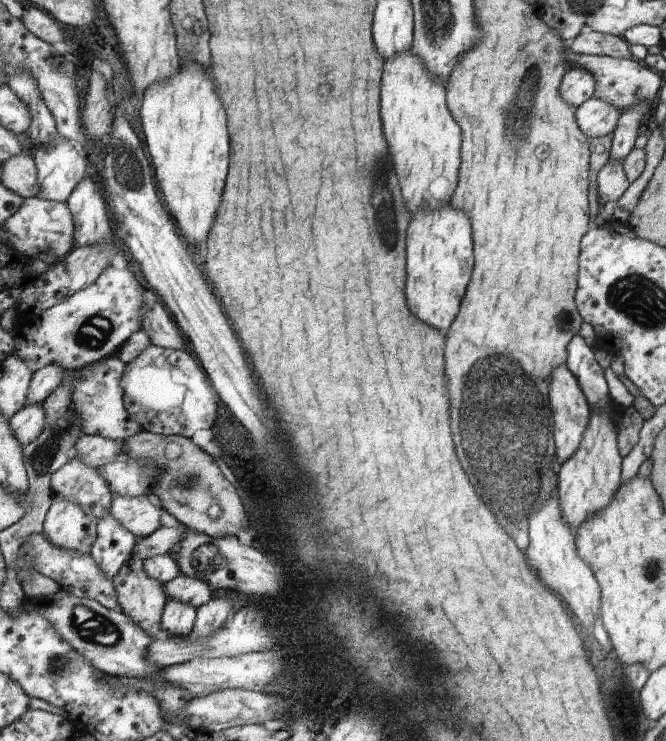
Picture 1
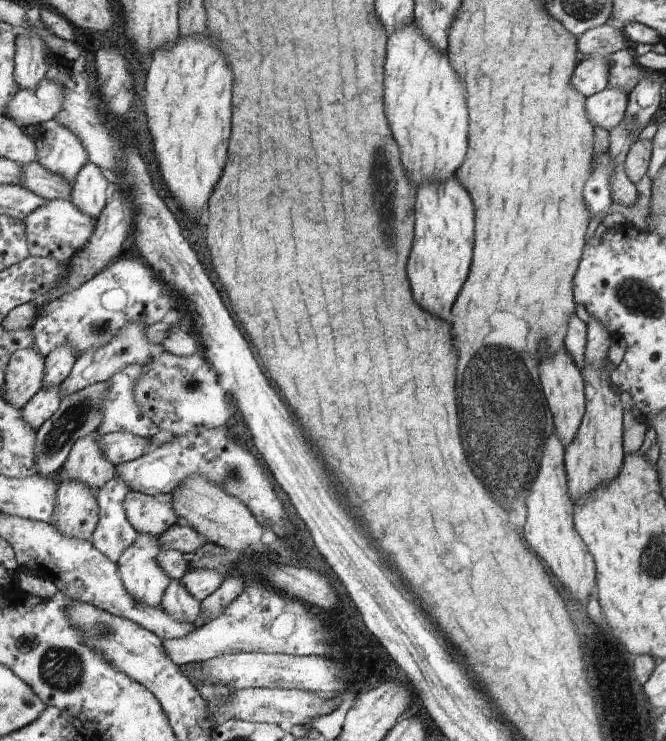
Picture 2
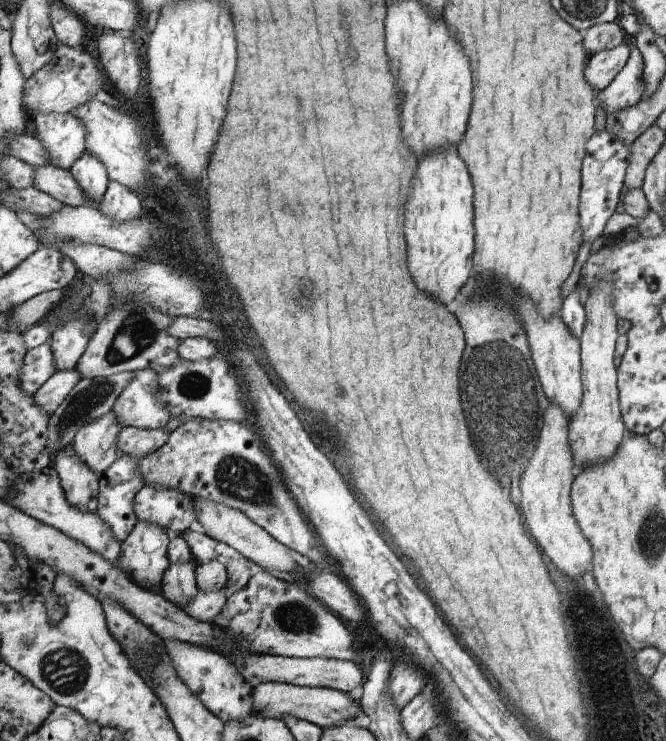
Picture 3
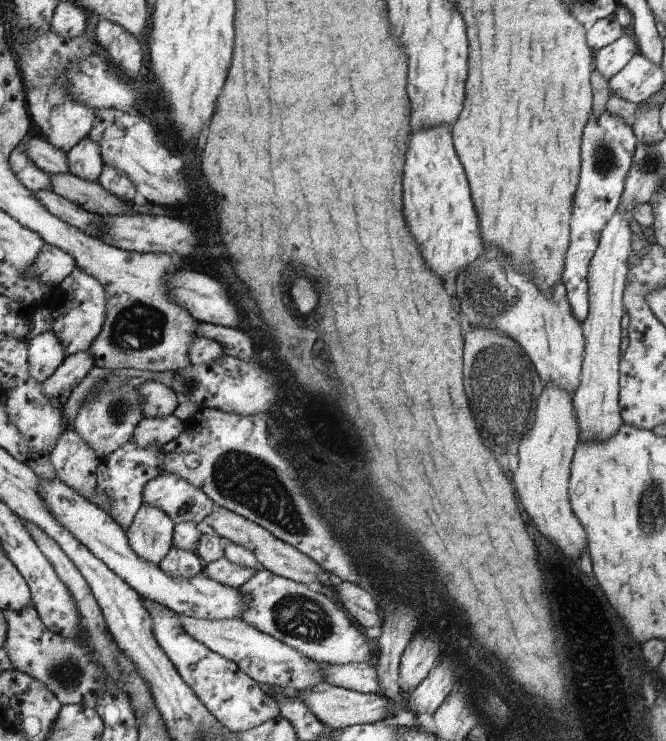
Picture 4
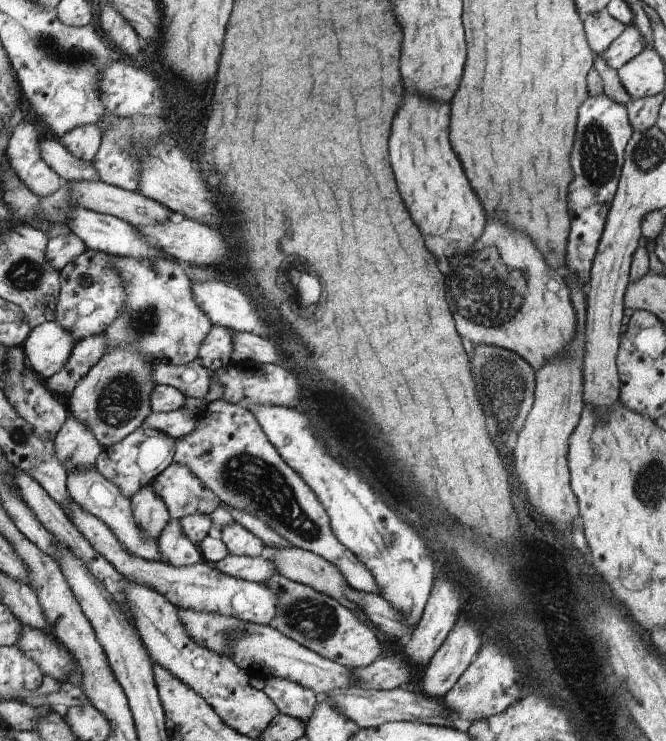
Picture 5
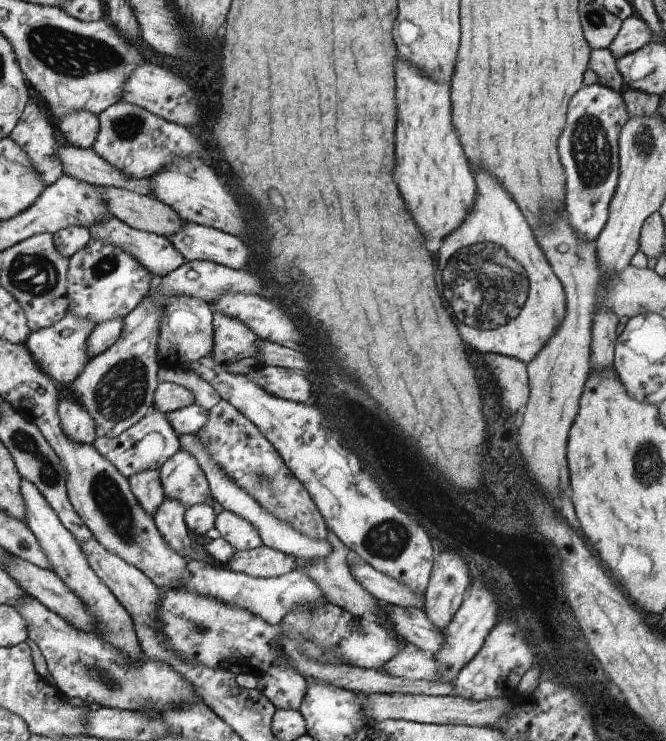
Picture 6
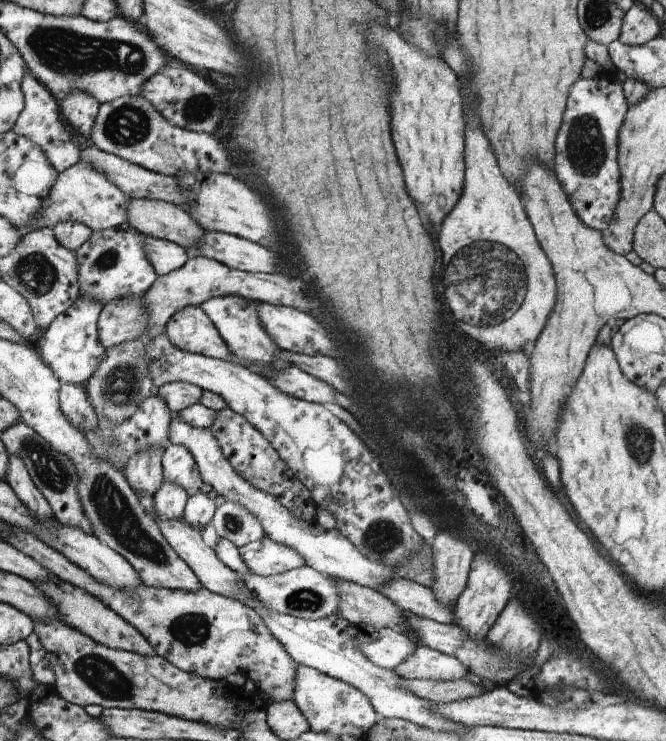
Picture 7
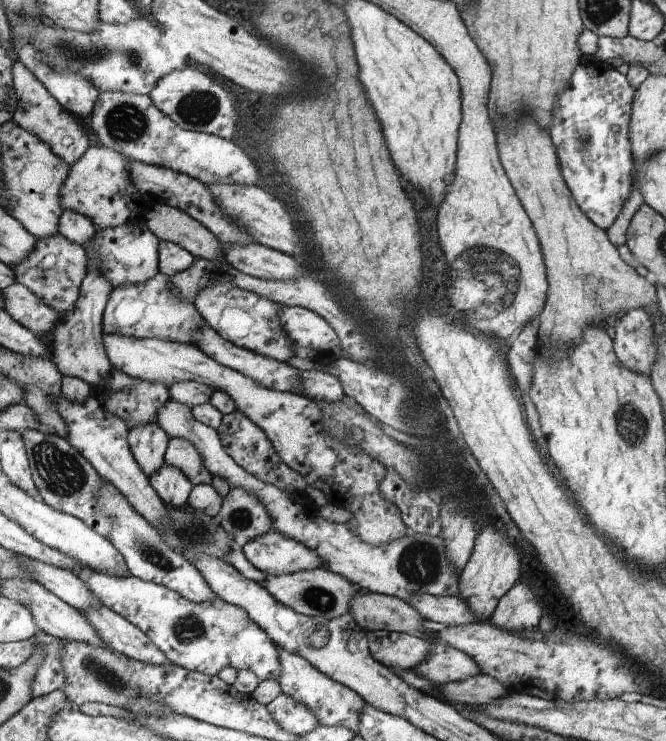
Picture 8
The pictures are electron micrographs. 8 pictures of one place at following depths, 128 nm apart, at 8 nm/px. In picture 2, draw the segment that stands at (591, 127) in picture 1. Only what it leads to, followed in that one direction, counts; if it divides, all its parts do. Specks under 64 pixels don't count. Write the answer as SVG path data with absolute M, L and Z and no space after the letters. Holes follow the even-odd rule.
M606 87L587 97L588 118L605 130L615 129L626 117L629 100L627 91Z

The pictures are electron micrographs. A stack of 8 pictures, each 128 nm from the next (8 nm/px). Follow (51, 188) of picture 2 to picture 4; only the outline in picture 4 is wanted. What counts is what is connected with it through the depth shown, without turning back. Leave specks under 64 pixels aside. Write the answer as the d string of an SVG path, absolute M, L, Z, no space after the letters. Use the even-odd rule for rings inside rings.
M70 171L66 174L52 174L52 192L77 203L84 210L101 216L118 216L135 212L134 203L126 204L114 194L108 194L99 182L88 182Z

